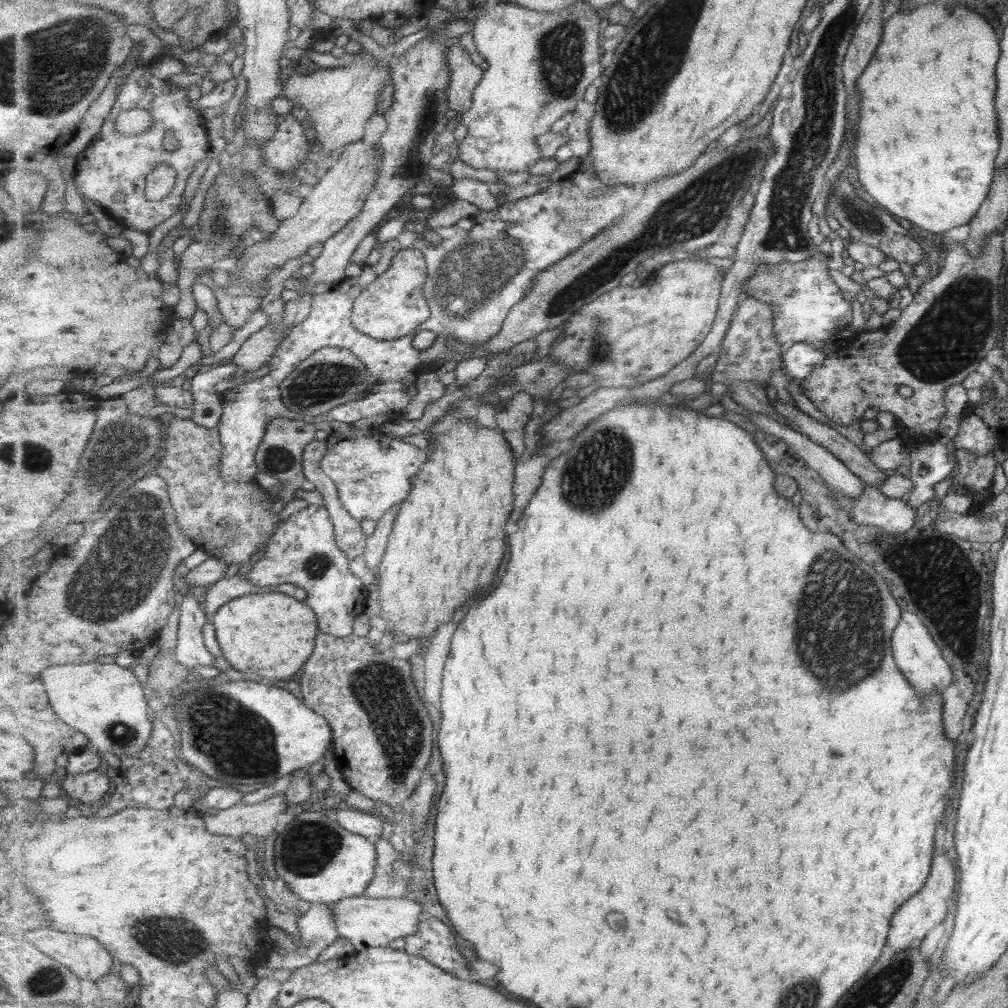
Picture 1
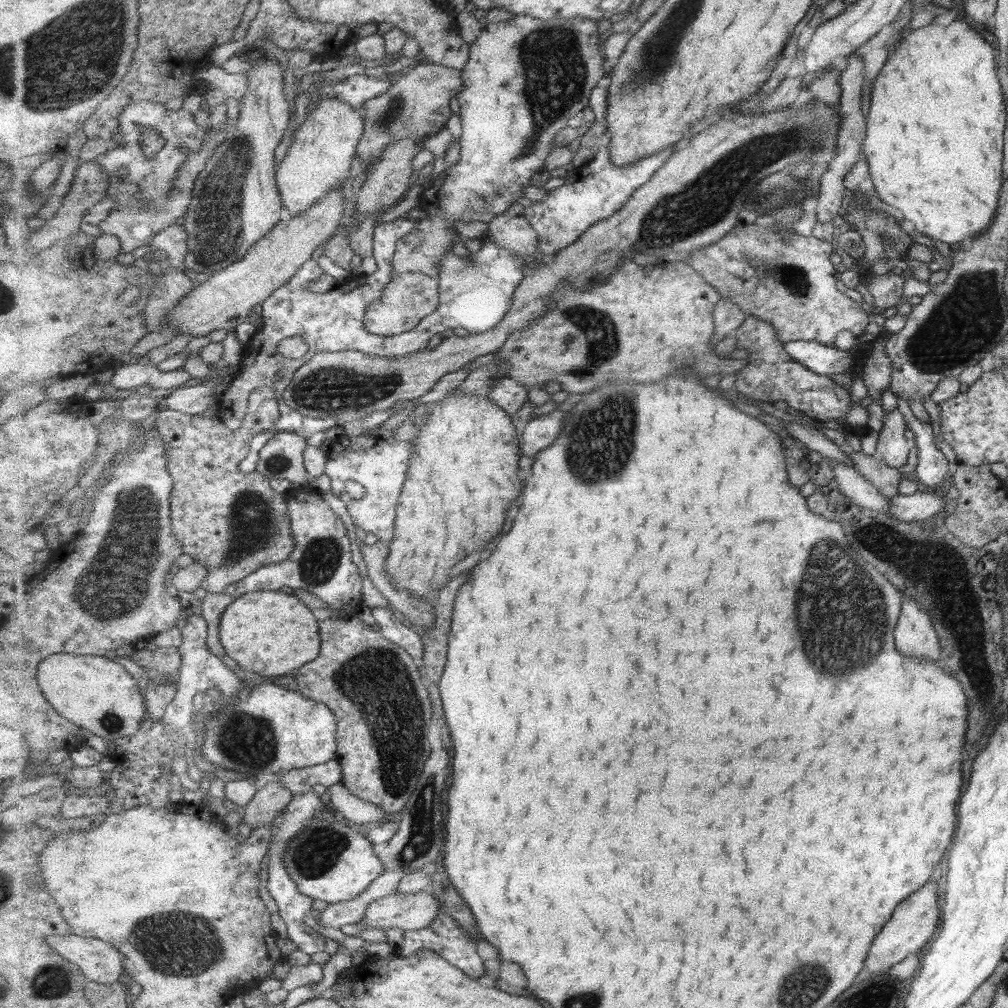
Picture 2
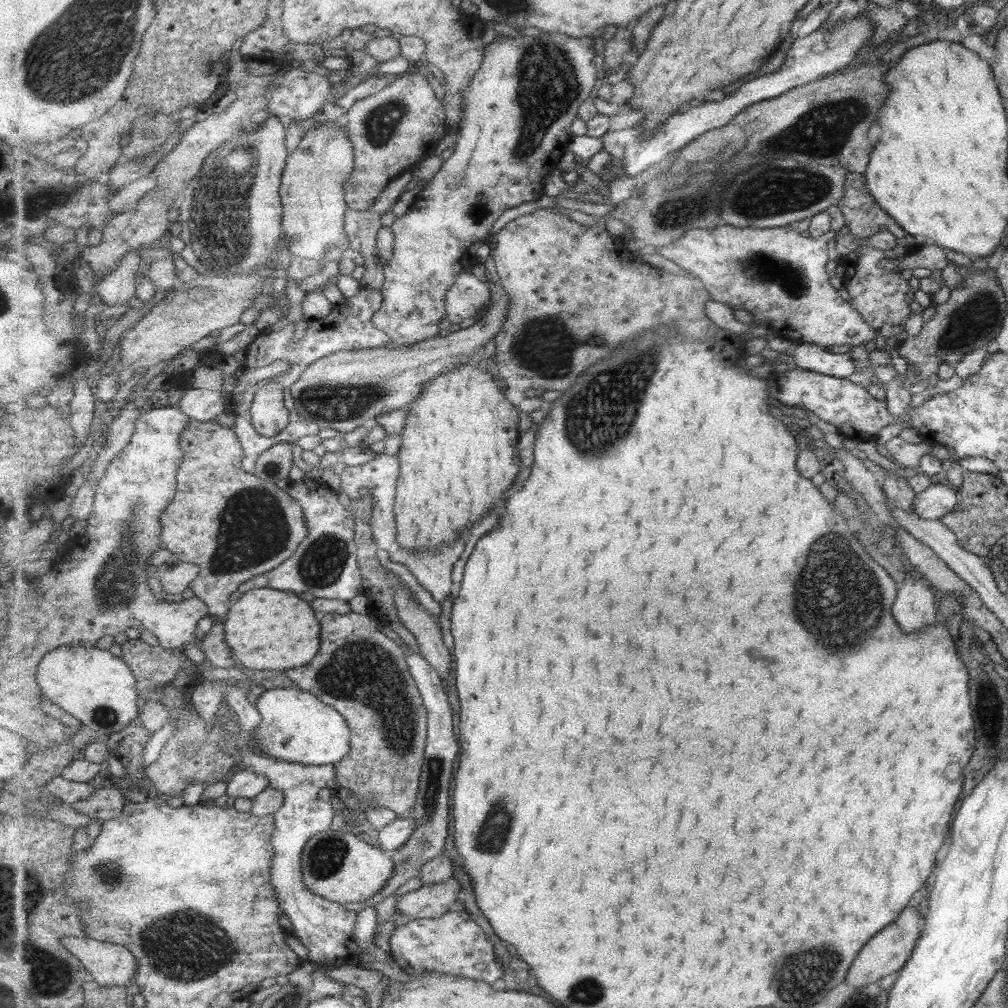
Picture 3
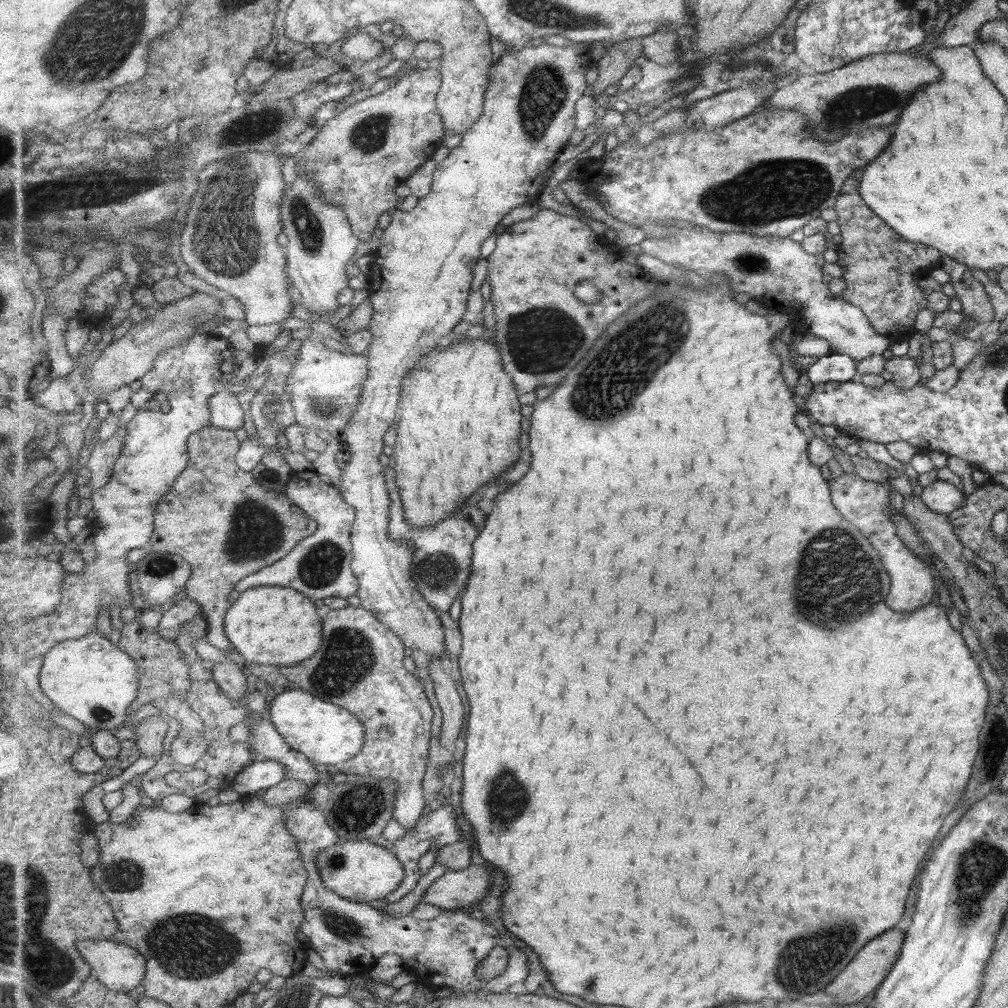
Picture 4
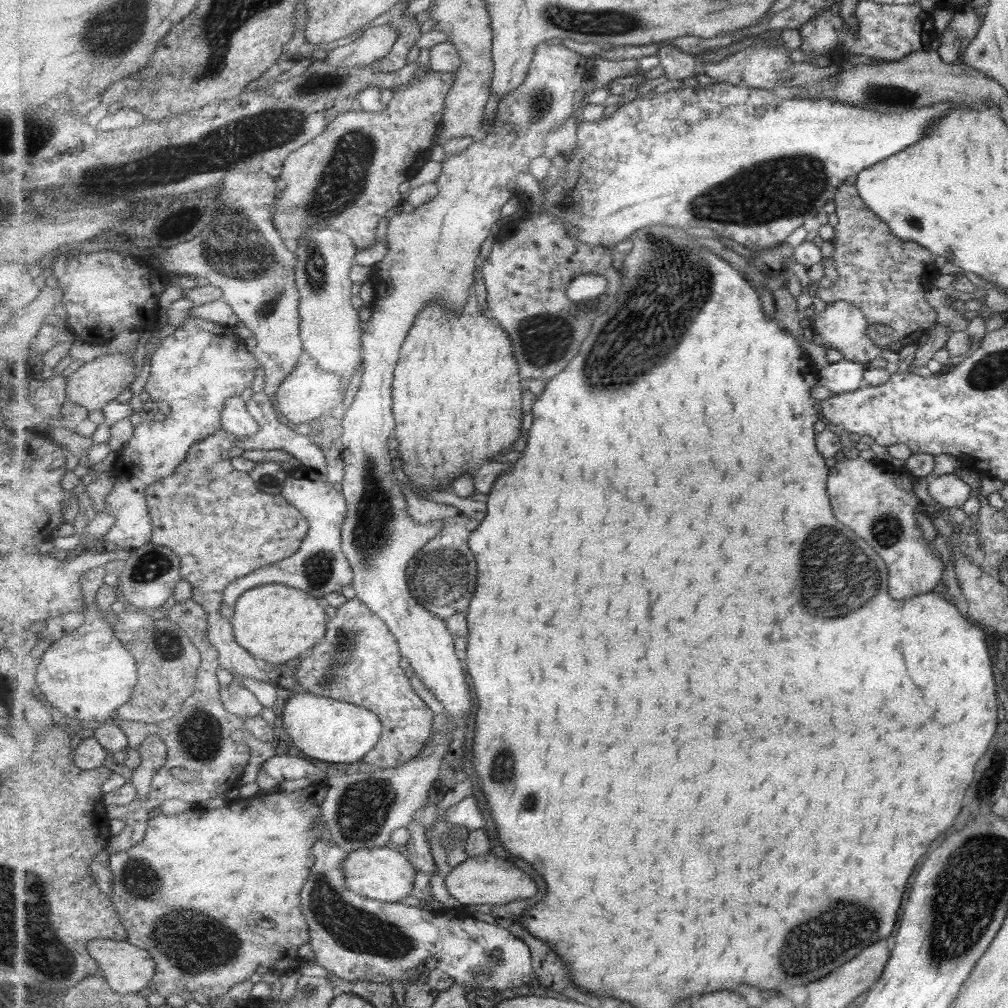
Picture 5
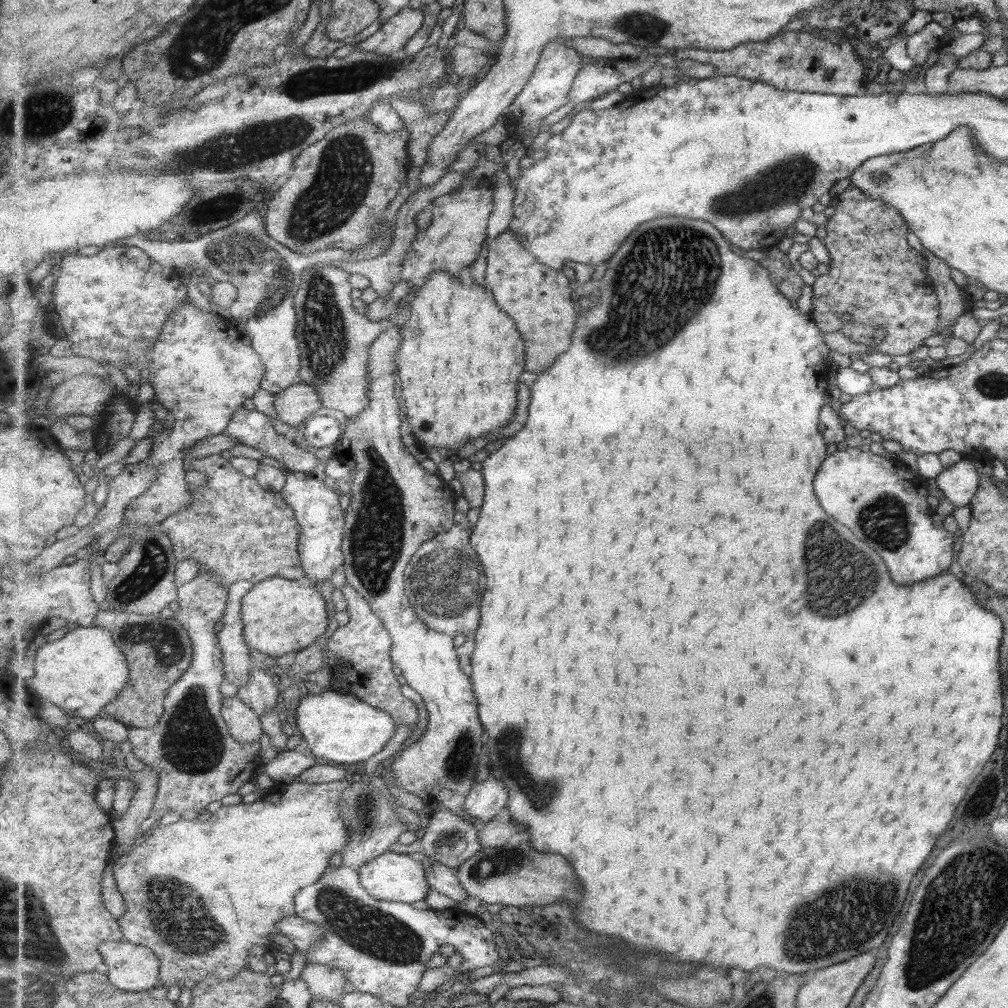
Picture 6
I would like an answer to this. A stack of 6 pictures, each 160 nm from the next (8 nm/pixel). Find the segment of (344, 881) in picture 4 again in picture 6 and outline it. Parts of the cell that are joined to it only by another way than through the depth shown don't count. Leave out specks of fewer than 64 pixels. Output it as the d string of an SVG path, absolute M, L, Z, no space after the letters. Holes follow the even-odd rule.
M387 852L382 856L370 860L359 870L361 884L367 889L369 894L377 897L379 900L401 901L407 904L426 900L431 886L426 877L426 869L421 861L413 860L411 856L405 854L395 854Z

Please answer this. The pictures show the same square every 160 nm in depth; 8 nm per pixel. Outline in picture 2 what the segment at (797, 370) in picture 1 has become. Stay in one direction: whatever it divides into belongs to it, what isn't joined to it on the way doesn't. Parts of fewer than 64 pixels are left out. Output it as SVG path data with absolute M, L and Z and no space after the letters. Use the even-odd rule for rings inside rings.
M797 340L784 343L784 349L793 360L817 375L843 374L857 364L849 351L840 351L835 346L814 341Z

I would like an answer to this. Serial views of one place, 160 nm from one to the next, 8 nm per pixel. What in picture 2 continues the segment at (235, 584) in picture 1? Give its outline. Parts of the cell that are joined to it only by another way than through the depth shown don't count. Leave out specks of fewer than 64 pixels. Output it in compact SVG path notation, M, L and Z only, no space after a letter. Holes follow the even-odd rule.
M208 594L204 596L204 600L202 601L202 617L208 622L208 647L218 656L225 656L225 647L220 639L220 624L221 617L223 613L228 609L229 604L233 602L233 597L231 594Z

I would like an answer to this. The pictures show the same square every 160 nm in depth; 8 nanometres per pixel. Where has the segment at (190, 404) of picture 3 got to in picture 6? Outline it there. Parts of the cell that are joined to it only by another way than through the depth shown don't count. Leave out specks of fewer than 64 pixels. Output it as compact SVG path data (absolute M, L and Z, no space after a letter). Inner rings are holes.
M241 407L231 419L229 426L225 433L235 437L235 440L239 440L247 446L258 448L262 450L267 457L274 458L281 462L288 471L297 471L302 473L311 473L317 466L319 466L319 458L307 451L300 448L297 444L291 441L291 435L279 434L273 424L269 421L270 416L267 416L264 412L259 412L257 409L245 409Z

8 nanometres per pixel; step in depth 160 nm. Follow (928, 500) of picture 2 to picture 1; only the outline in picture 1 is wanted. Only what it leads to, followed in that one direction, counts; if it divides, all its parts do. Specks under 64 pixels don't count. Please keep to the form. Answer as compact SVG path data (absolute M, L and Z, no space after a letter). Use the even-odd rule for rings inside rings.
M862 484L861 494L853 500L851 520L865 526L878 526L888 534L901 534L911 528L915 518L915 508L911 508L906 501L899 498L883 496L873 485Z

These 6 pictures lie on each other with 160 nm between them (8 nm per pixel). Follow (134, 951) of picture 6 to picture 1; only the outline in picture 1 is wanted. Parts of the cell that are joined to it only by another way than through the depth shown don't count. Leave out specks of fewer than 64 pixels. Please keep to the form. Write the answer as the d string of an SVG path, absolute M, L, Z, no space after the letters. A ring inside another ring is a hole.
M39 928L39 930L27 932L27 934L29 934L29 942L33 942L41 952L51 956L53 960L69 967L82 980L98 981L99 978L112 974L114 956L105 948L104 944L101 944L100 940L93 936L57 932L57 930L51 930L51 928Z

